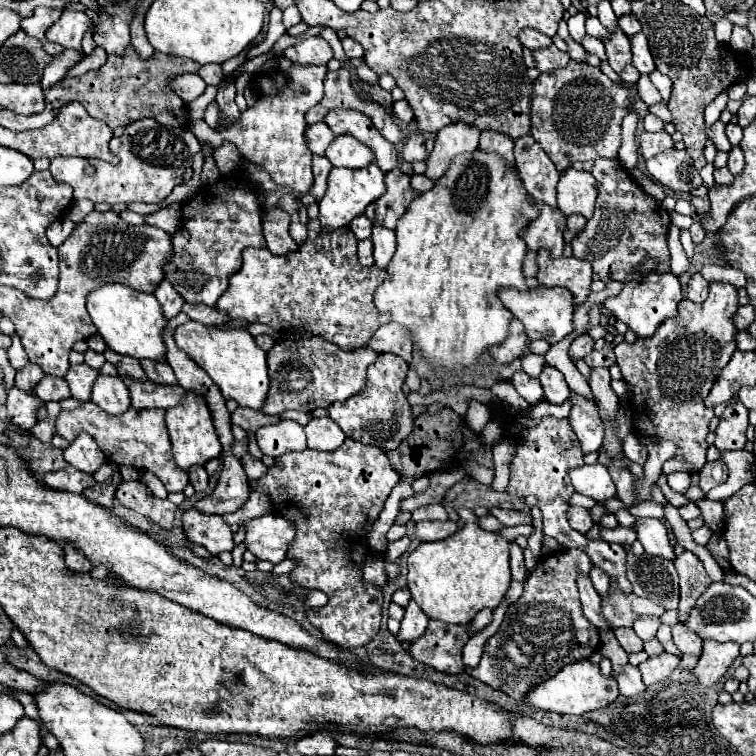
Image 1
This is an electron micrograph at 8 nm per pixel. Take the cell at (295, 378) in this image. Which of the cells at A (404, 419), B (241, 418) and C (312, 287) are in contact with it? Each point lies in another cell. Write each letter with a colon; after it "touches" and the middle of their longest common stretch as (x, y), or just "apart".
A: touches (362, 388)
B: touches (269, 414)
C: touches (337, 344)

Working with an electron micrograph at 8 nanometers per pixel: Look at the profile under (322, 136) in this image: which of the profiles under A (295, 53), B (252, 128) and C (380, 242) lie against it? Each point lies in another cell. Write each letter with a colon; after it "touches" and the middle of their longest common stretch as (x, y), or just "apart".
A: apart
B: touches (306, 142)
C: apart

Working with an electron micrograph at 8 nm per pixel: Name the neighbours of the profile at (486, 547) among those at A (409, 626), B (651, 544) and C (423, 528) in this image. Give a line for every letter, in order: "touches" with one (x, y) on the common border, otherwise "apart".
A: touches (420, 608)
B: apart
C: touches (442, 538)

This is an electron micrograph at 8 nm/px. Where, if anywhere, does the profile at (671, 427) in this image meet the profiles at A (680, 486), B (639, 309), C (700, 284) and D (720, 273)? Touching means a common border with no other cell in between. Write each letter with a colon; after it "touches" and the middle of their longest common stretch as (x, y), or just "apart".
A: touches (678, 471)
B: touches (663, 321)
C: touches (699, 302)
D: touches (726, 283)

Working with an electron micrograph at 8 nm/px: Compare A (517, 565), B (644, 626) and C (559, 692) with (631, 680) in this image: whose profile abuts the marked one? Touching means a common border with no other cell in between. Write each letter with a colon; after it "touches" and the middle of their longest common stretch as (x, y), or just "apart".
A: apart
B: apart
C: touches (617, 684)

